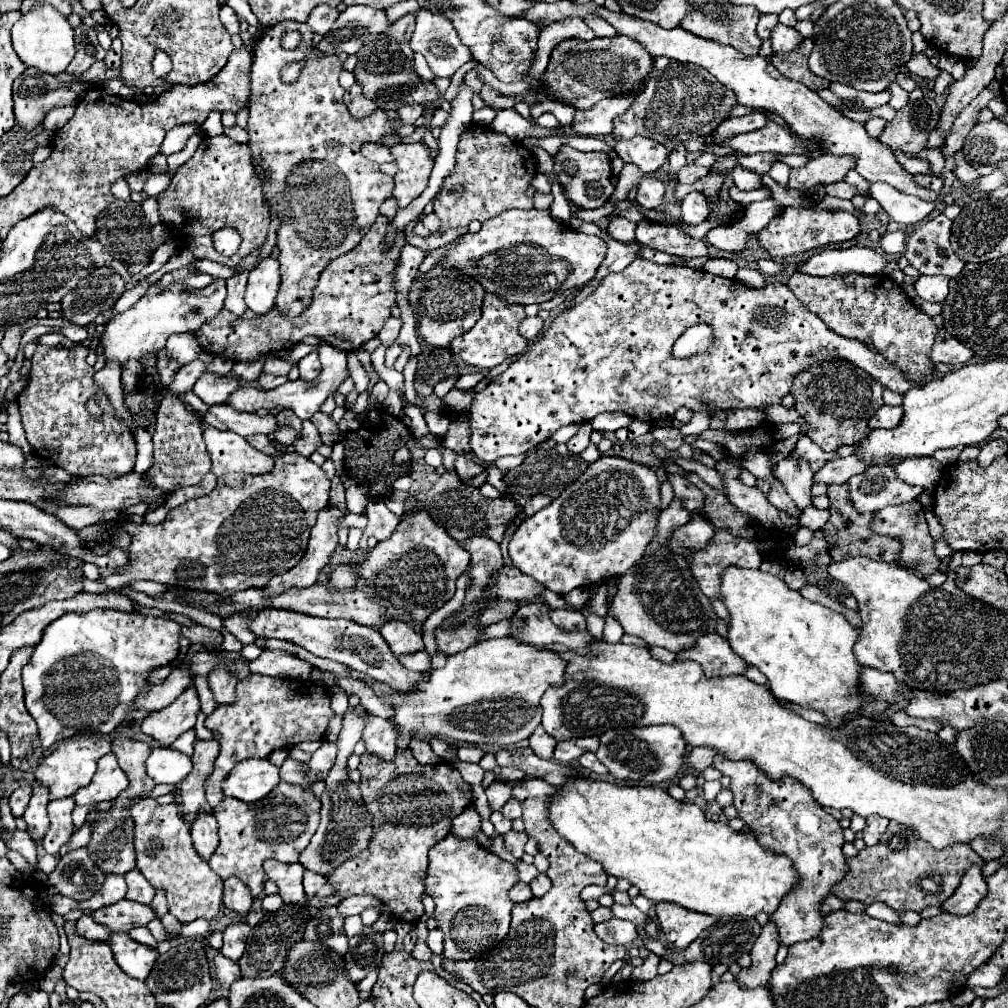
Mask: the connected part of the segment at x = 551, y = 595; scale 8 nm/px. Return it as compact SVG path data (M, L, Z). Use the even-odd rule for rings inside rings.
M545 590L542 594L542 598L545 601L545 603L550 605L549 607L551 609L559 609L559 608L563 609L564 607L565 609L570 609L570 610L577 609L577 607L572 607L568 605L563 596L560 596L550 590Z

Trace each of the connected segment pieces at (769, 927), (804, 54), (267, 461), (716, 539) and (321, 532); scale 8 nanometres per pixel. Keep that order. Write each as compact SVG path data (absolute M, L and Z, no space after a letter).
M768 921L762 927L762 933L758 941L754 943L754 949L750 951L752 965L748 969L742 969L736 977L738 983L746 987L758 987L770 981L770 973L776 967L776 951L778 951L778 931L774 929L774 923Z
M804 39L802 45L798 49L792 49L790 53L772 53L768 57L768 61L788 79L800 81L806 87L810 87L814 93L828 89L830 81L826 81L824 77L818 77L810 71L808 67L808 59L810 59L810 49L812 49L812 39Z
M214 427L204 429L204 441L212 457L212 473L216 477L242 471L242 473L268 473L274 467L274 459L254 449L244 437L232 431L218 431Z
M716 529L710 545L706 545L706 549L688 551L686 561L702 593L706 597L718 597L718 581L724 567L738 565L758 569L762 555L752 541L736 537L728 529Z
M326 507L318 513L318 521L310 531L310 541L308 541L308 549L302 557L302 561L286 571L284 575L274 577L268 587L270 587L270 595L274 593L282 593L284 589L296 585L296 587L310 587L316 583L318 573L322 571L322 567L328 565L332 551L338 545L338 527L336 521L342 517L344 513L340 513L334 507Z

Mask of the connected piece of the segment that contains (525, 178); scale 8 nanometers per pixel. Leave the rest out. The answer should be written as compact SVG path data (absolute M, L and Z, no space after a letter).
M470 127L456 153L456 167L446 177L434 199L434 213L440 219L440 231L468 227L470 221L488 221L508 209L532 209L532 199L524 195L536 175L536 157L520 141L496 133L490 127Z

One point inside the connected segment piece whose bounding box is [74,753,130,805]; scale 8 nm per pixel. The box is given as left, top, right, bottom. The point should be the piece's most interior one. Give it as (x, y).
(108, 782)

